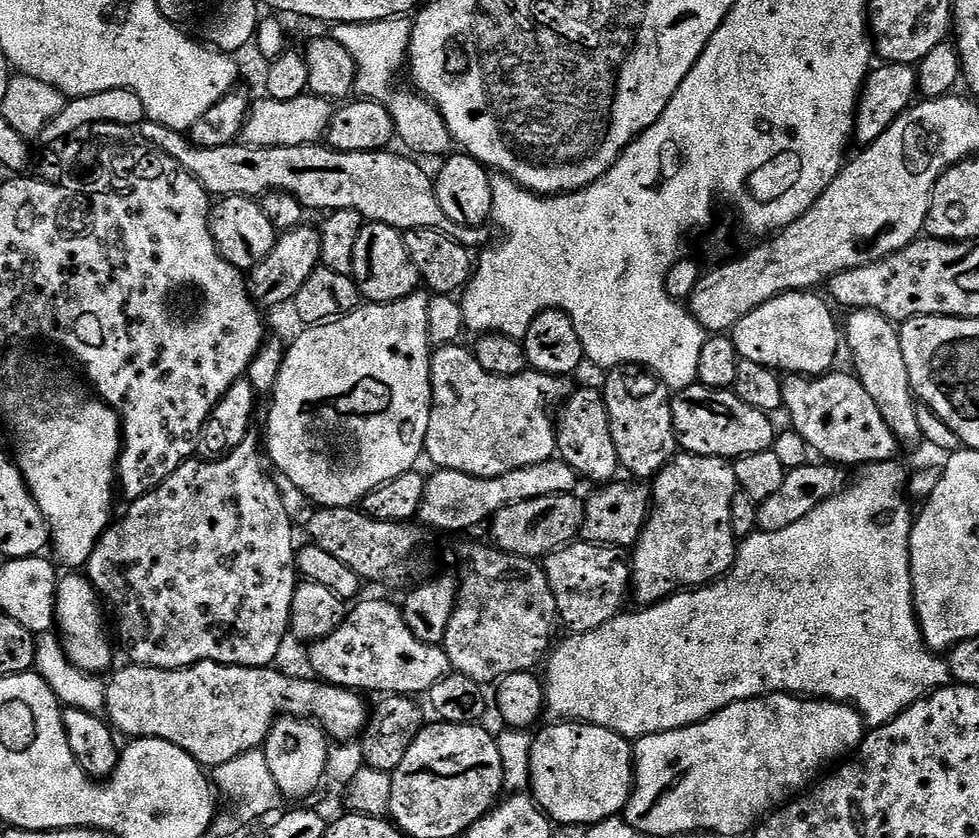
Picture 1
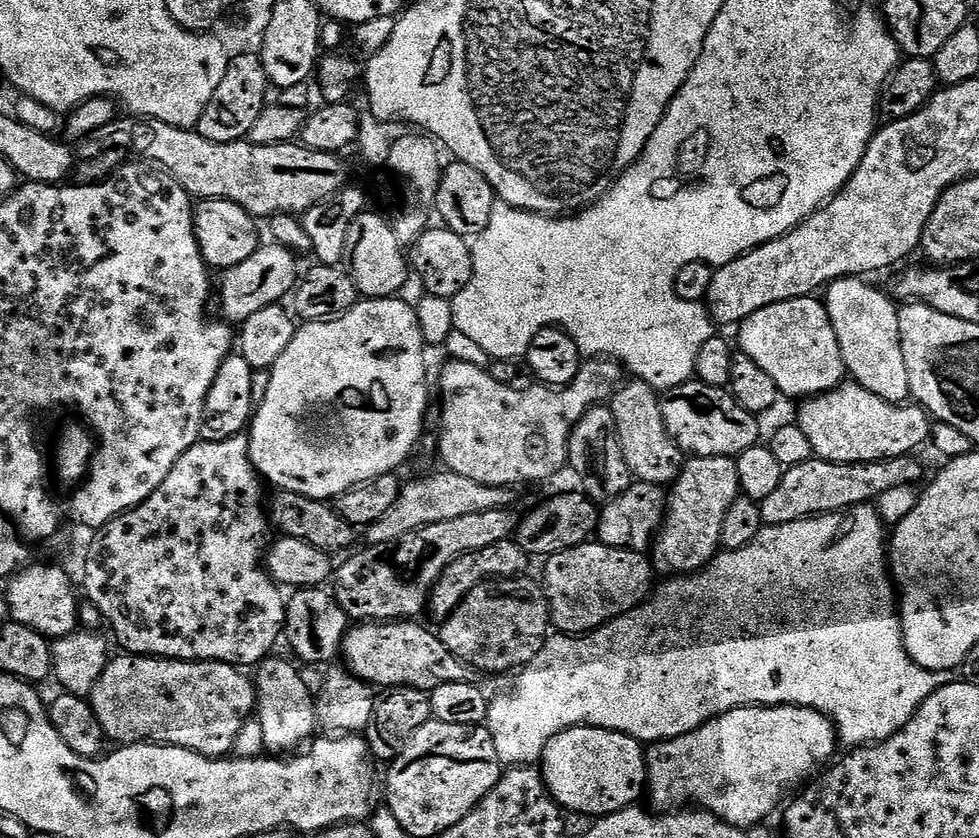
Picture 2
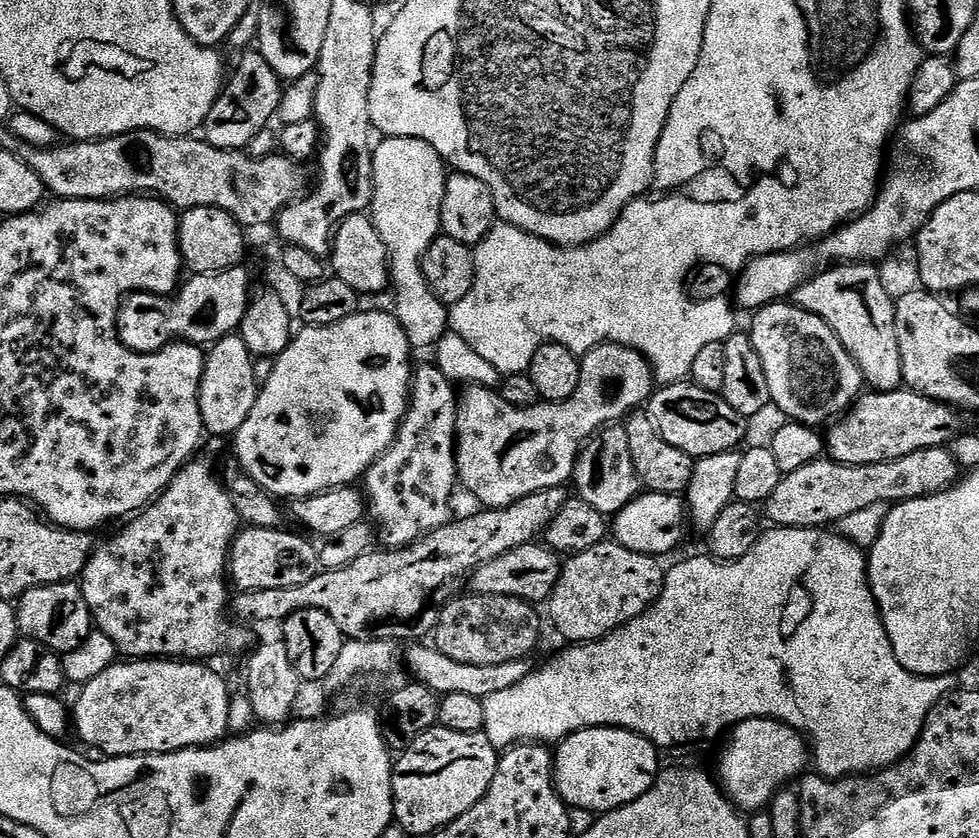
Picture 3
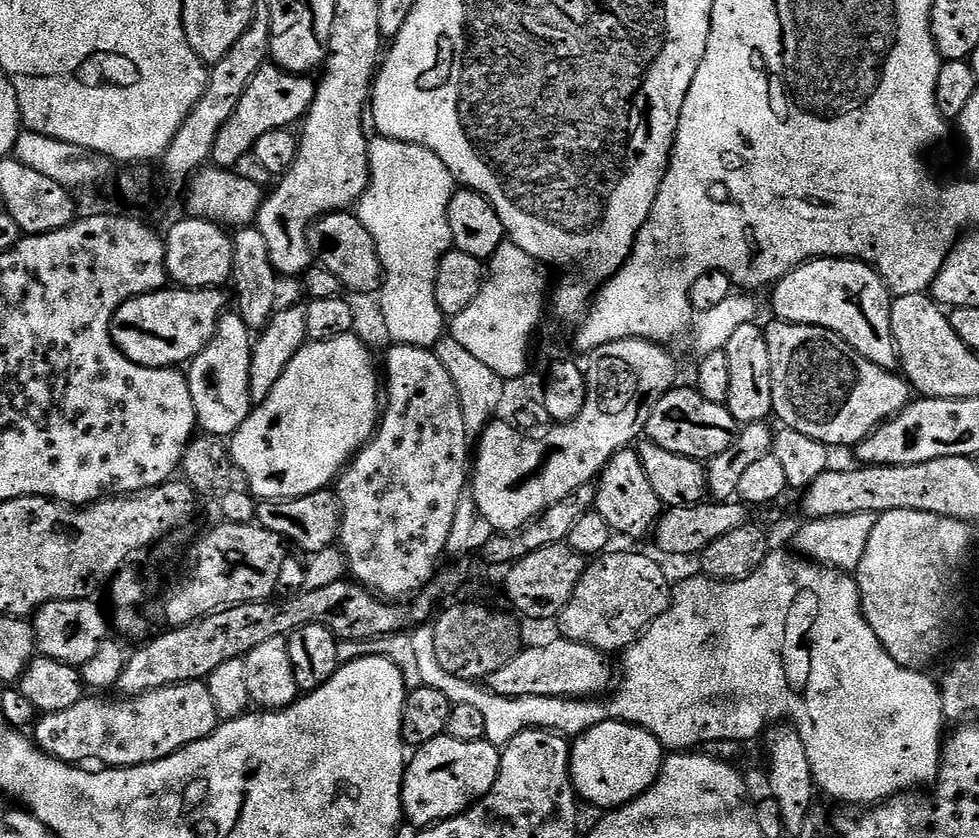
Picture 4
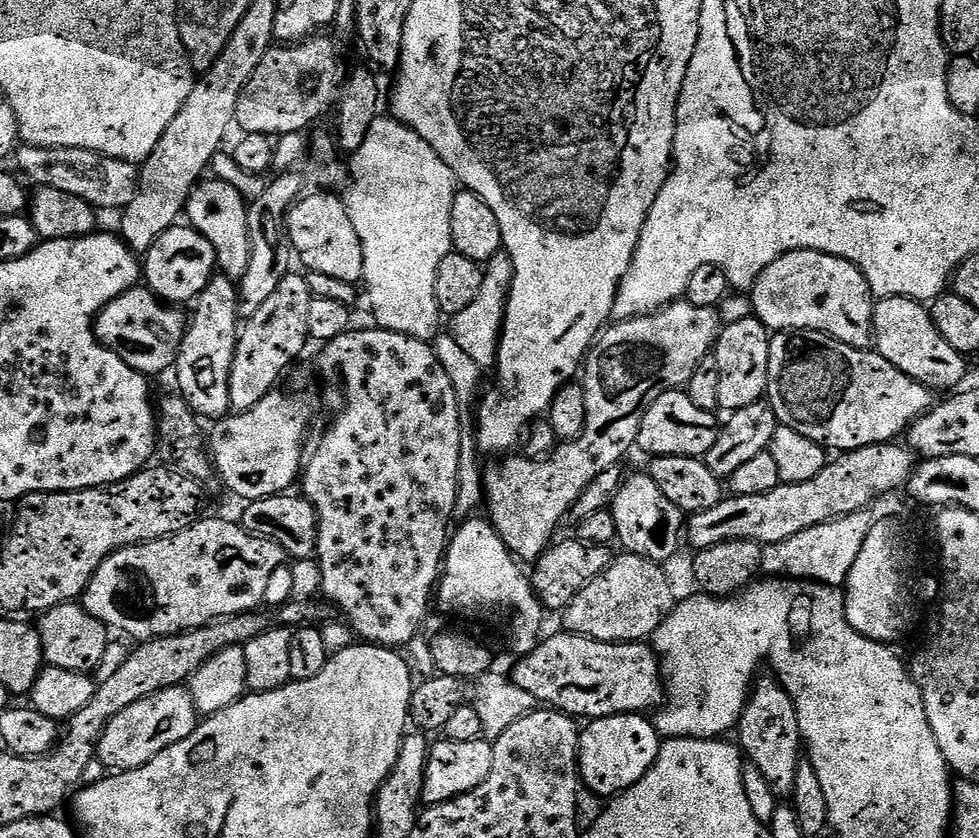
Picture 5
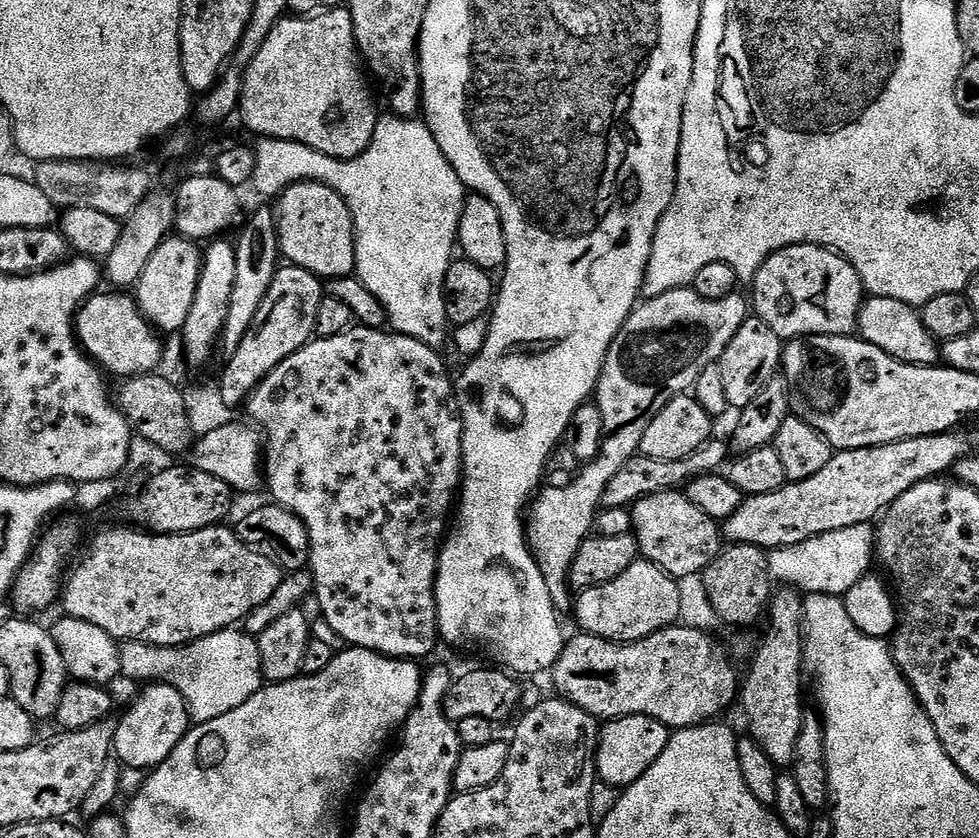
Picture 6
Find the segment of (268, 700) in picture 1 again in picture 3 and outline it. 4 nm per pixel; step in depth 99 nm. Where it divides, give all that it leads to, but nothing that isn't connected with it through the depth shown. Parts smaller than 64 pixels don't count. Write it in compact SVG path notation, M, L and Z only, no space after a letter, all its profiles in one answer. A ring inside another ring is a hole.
M132 658L127 662L111 664L109 668L102 670L102 674L98 674L98 678L94 678L79 689L80 697L76 700L76 708L74 704L75 735L80 735L82 743L97 748L100 751L97 753L108 758L113 756L157 756L160 752L181 752L184 748L207 748L221 743L230 732L228 720L230 691L228 692L227 682L214 669L207 668L208 666L204 662L185 662L179 658Z

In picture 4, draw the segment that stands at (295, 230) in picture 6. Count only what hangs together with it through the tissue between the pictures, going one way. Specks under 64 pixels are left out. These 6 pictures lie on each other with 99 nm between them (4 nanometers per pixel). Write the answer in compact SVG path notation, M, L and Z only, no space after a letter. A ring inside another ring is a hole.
M351 211L329 212L319 217L308 230L308 241L315 259L326 270L330 270L330 274L334 274L345 289L353 288L356 292L368 292L371 288L372 291L379 289L382 283L382 269L376 243L374 238L370 238L370 230L366 230L366 226L362 226L362 222Z

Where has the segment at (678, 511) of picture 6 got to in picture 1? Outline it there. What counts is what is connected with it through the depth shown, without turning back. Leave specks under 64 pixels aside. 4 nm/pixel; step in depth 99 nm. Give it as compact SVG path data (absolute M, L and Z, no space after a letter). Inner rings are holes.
M579 388L559 405L554 416L556 446L559 459L565 460L577 477L593 480L593 485L603 486L617 479L621 471L618 450L610 434L610 418L606 414L604 397L592 388Z

